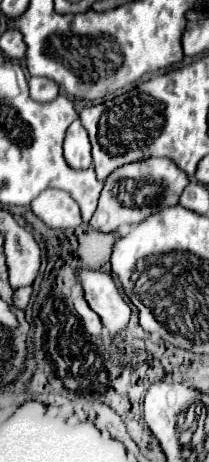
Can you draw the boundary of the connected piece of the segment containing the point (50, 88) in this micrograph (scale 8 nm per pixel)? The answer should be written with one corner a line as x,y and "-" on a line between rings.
30,77
30,97
44,103
52,101
58,95
58,85
48,77

